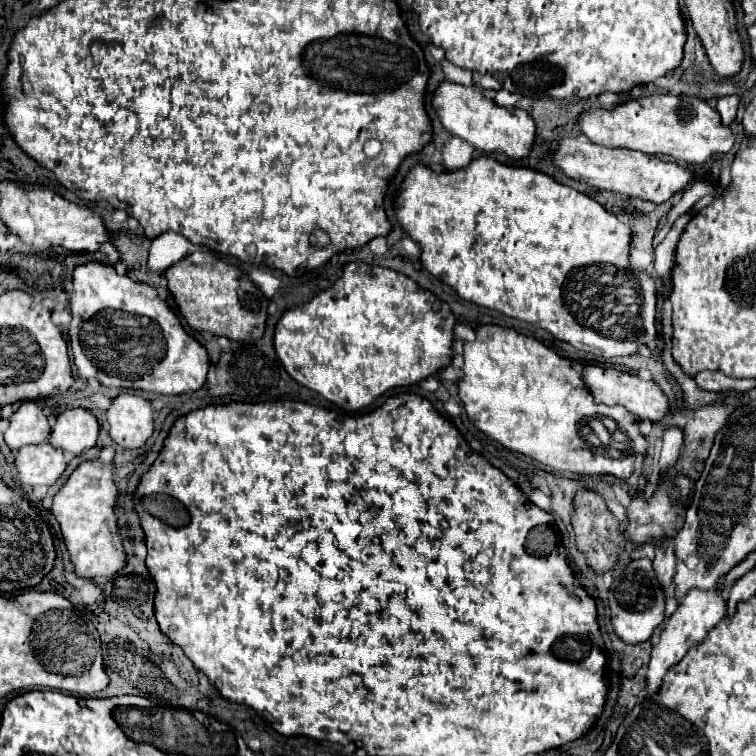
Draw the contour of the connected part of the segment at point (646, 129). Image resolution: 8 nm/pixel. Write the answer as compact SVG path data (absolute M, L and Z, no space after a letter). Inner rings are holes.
M649 95L641 101L627 101L615 109L591 109L579 119L581 131L599 145L627 147L649 155L661 155L675 161L703 165L707 159L729 153L735 135L729 125L723 125L721 115L703 99L679 95Z

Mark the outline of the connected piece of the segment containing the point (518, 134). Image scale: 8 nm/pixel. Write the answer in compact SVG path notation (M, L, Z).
M449 81L441 83L433 95L433 109L437 111L443 127L449 133L471 143L479 151L485 153L501 151L511 159L525 159L533 149L535 141L533 117L525 109L497 105L491 97L487 97L483 91L477 91L475 87L465 87Z

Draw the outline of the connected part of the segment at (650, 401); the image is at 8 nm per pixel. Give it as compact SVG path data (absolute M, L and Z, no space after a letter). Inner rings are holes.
M585 367L583 379L587 381L593 397L597 403L605 405L621 405L639 419L649 419L651 423L661 423L667 415L671 415L671 403L667 395L661 391L661 387L653 381L645 381L637 375L617 371L617 369L605 369L605 367Z

